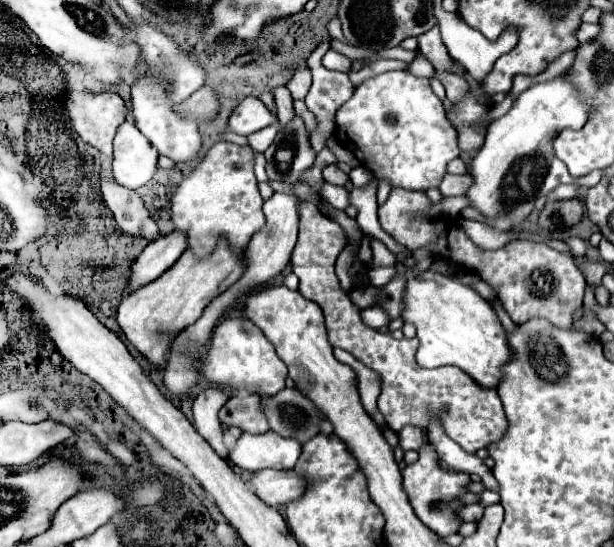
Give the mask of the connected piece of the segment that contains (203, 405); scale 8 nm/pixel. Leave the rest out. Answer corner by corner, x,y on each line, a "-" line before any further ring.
209,385
193,401
193,419
195,419
197,433
223,459
227,459
229,451
227,451
225,443
223,443
223,429
221,429
221,421
219,421
219,409
225,405
227,399
229,399
229,395
223,389

